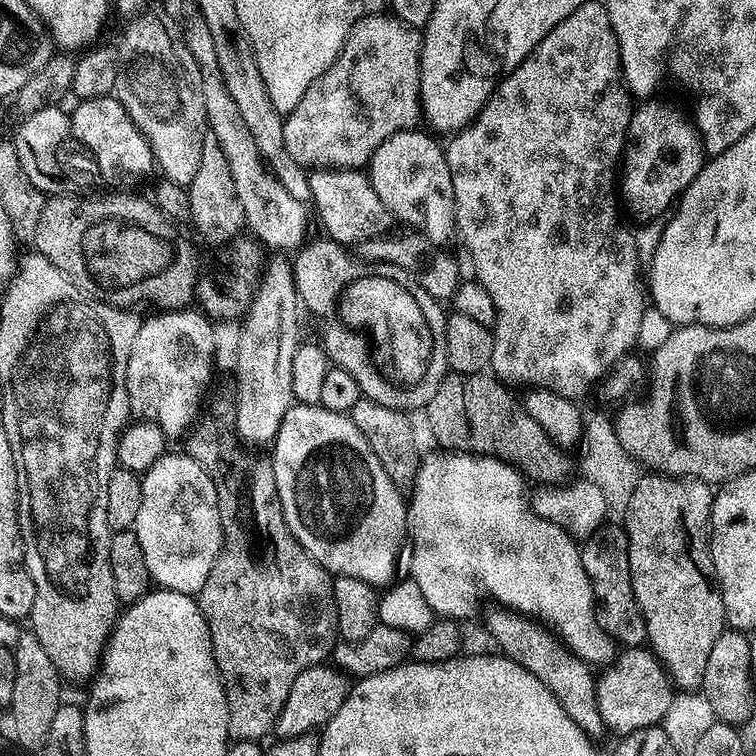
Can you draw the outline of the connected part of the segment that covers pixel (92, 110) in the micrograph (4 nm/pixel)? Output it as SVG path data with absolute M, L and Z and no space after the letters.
M115 95L99 96L98 98L90 98L89 100L80 100L76 109L70 112L70 132L80 144L88 147L88 152L92 155L92 160L96 163L96 168L108 180L128 180L131 176L144 176L148 171L153 171L154 161L152 151L146 142L146 138L138 130L138 126L134 126L134 122L130 118L130 114L126 114L126 110L116 101Z

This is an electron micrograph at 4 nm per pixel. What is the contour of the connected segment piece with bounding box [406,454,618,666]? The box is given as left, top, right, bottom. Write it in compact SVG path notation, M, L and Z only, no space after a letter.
M442 454L437 461L425 459L420 465L420 472L416 475L414 491L407 501L408 509L408 534L407 539L412 544L412 572L410 579L418 582L418 590L422 590L422 598L426 598L428 605L432 607L433 613L444 618L461 618L472 612L472 599L476 596L476 587L485 588L490 595L494 596L499 605L510 610L517 610L519 613L529 614L539 618L547 625L550 625L558 633L561 640L568 645L570 651L578 658L582 658L589 666L604 666L617 655L618 645L598 626L596 621L596 606L592 598L592 583L582 566L580 548L577 541L569 536L564 529L559 528L554 522L542 519L539 514L532 511L529 499L524 496L524 484L526 480L521 473L517 472L511 464L505 460L496 460L492 456L474 456L471 454Z

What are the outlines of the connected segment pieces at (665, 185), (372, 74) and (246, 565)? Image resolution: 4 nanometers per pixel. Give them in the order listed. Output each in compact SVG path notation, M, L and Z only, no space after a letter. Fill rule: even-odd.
M656 99L641 103L644 105L633 111L622 157L622 200L640 222L663 217L706 163L704 142L695 123L678 109Z
M393 14L363 16L346 38L338 58L302 94L298 106L284 116L286 150L305 169L360 170L371 161L374 150L395 132L406 132L421 123L420 41L422 32Z
M231 391L220 392L216 396L216 400L210 401L209 399L207 401L206 410L200 412L198 419L188 429L186 433L187 440L188 448L186 448L186 455L194 458L194 462L198 462L198 466L202 466L202 470L206 470L206 474L210 474L210 482L214 482L214 494L218 494L218 514L220 515L220 525L224 535L224 541L219 552L216 554L214 566L210 570L210 578L206 578L202 590L198 593L198 603L200 605L200 613L206 618L214 662L216 663L216 669L226 694L228 735L233 741L254 740L260 742L263 741L262 738L267 732L271 733L275 729L278 714L282 710L282 706L286 706L286 698L290 694L290 686L294 686L294 678L298 678L298 674L302 674L302 670L306 670L310 666L325 663L331 657L332 649L338 643L336 607L334 606L334 590L332 589L334 577L294 538L294 534L282 514L282 502L278 498L278 486L274 482L271 455L264 453L263 456L260 453L263 451L253 450L242 443L236 431L236 402Z

